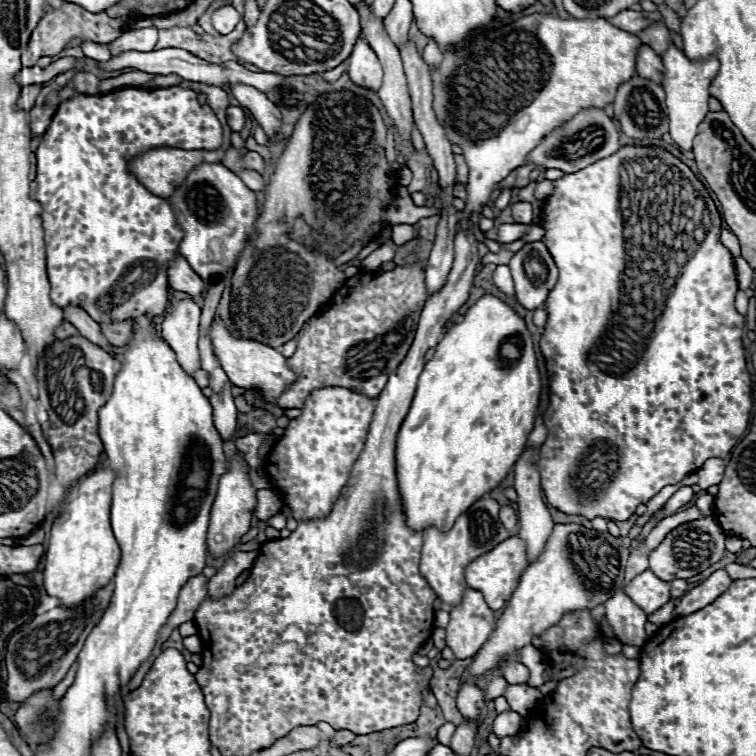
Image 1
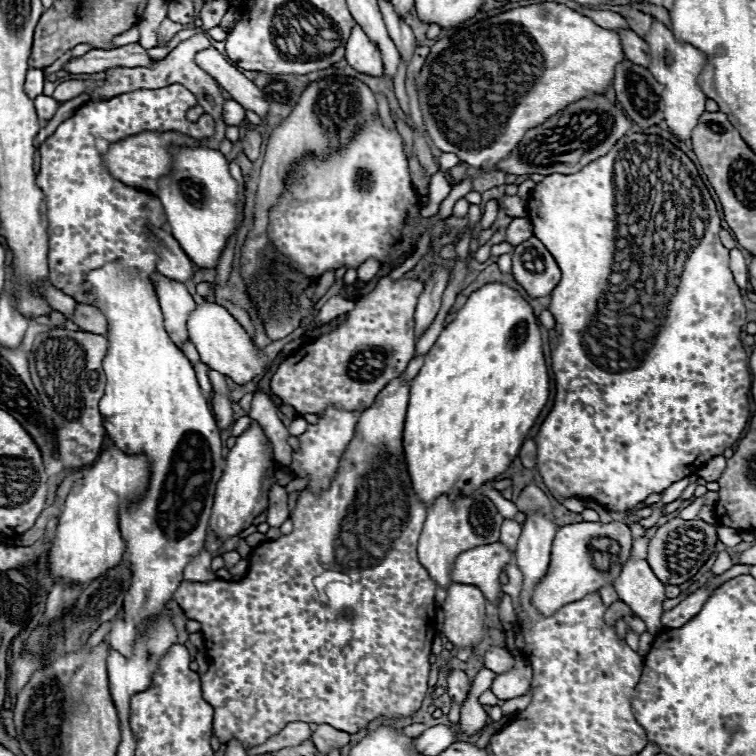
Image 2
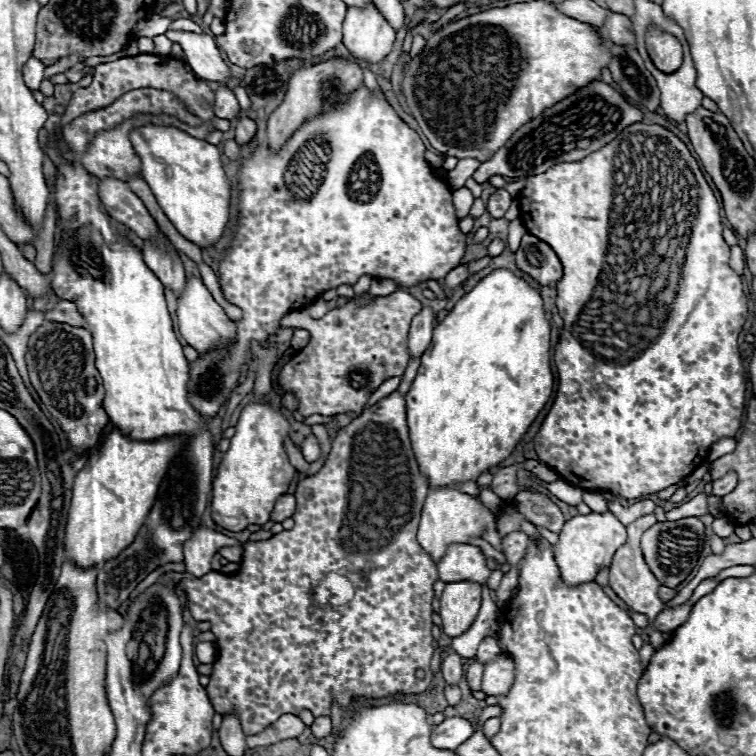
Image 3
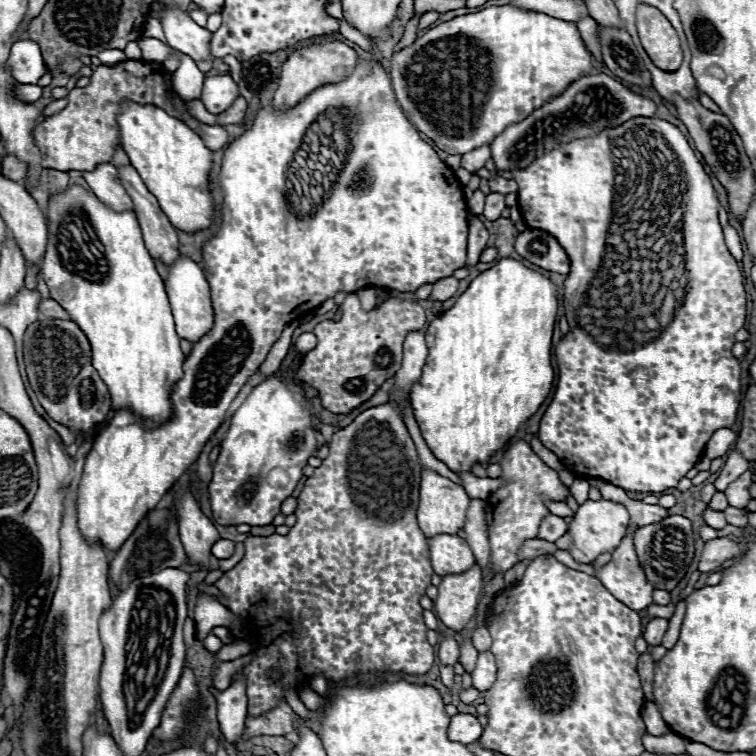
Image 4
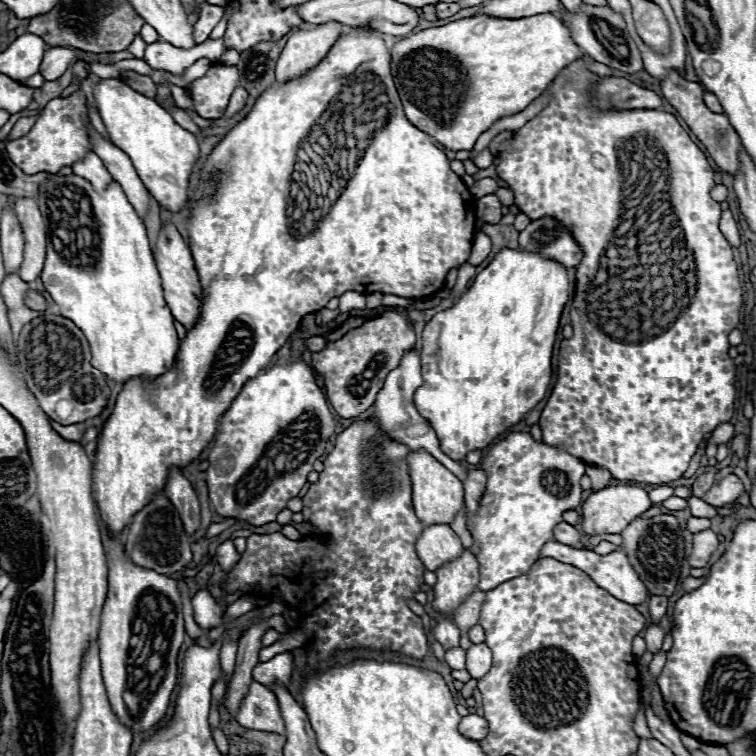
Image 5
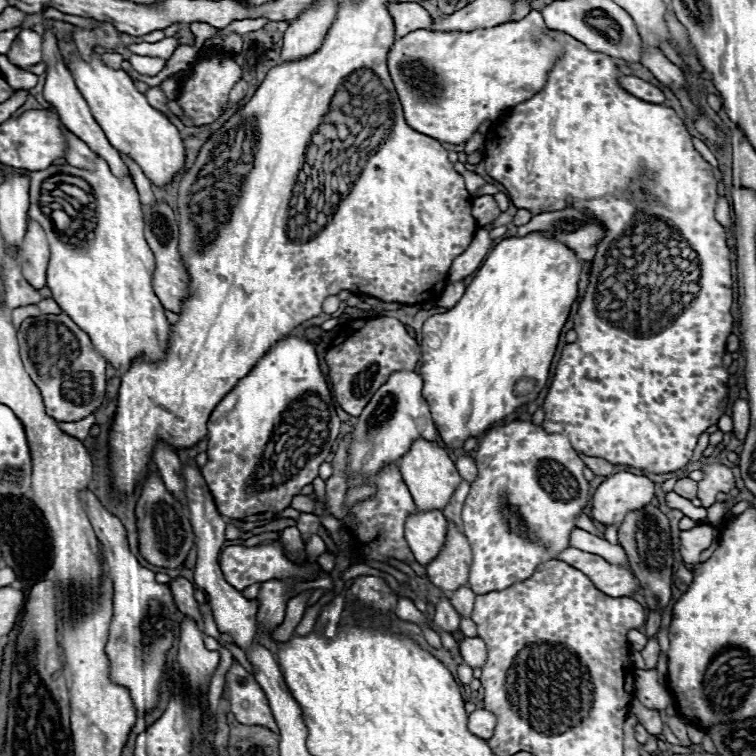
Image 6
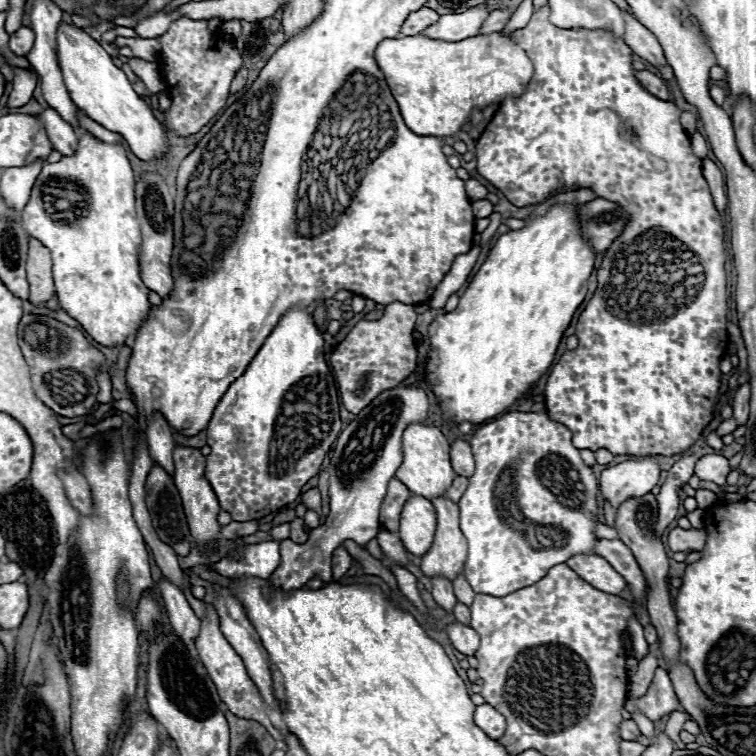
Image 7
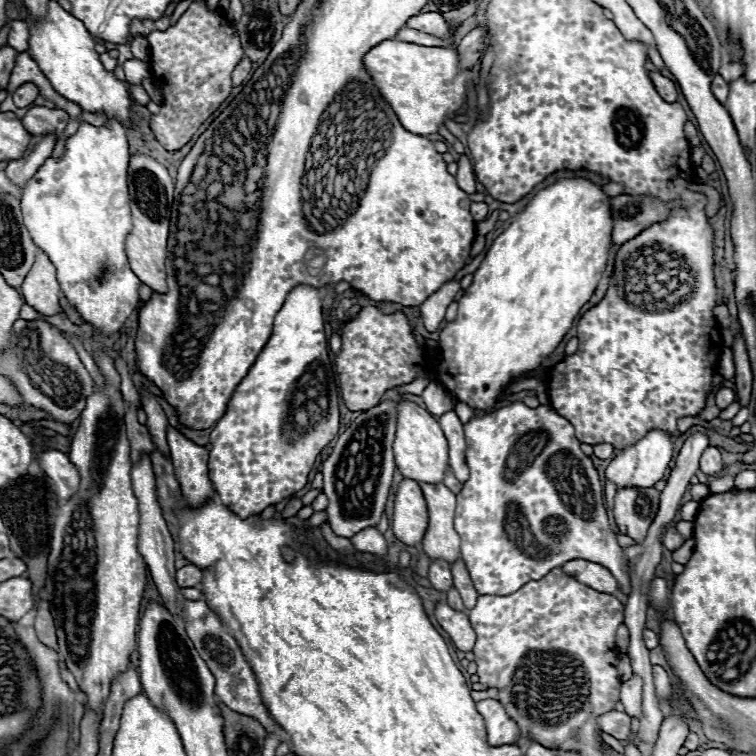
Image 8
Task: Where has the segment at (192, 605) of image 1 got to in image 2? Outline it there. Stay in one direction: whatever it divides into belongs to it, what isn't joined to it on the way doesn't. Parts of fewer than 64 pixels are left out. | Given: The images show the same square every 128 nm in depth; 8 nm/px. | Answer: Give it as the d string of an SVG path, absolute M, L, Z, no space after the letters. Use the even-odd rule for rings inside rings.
M202 548L196 556L192 556L188 566L184 568L184 580L190 580L190 582L210 582L210 580L214 580L216 574L210 568L210 560L212 560L212 554L206 548Z

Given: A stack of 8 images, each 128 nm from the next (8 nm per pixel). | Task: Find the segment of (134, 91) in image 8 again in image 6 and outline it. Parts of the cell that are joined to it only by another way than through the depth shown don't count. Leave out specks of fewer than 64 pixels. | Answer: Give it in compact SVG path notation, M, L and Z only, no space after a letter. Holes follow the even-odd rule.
M132 54L132 56L130 56L130 64L134 66L134 70L136 70L138 74L146 74L146 76L156 76L156 74L166 66L166 62L160 60L160 58L138 56L138 54Z

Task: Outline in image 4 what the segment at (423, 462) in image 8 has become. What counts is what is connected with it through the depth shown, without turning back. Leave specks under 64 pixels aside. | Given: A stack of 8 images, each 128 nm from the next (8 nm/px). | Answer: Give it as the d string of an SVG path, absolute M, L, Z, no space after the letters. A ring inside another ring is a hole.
M422 466L422 480L420 480L420 504L418 504L418 524L426 536L436 534L456 534L464 526L466 510L468 510L470 498L464 492L464 488L434 470Z

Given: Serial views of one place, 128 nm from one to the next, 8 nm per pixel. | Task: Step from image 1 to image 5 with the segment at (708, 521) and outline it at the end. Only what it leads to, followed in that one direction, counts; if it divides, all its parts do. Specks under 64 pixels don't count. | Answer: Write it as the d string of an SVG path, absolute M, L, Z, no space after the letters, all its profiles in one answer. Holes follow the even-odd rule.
M660 514L654 518L636 518L622 532L622 550L626 552L630 564L636 568L640 580L646 584L648 592L654 596L670 598L684 560L684 540L680 536L678 520L670 514Z

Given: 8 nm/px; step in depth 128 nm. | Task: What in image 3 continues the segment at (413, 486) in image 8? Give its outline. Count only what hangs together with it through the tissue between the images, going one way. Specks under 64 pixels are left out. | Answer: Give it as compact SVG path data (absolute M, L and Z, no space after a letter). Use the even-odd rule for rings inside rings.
M450 544L436 566L442 582L472 580L484 584L490 576L486 556L478 546L470 544Z

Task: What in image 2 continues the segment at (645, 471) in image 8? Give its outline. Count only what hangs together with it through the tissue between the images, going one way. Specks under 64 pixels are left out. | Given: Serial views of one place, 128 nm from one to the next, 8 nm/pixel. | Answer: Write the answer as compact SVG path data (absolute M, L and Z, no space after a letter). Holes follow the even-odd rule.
M576 522L560 526L552 544L552 560L548 574L536 586L532 604L544 614L550 616L558 608L568 602L576 602L590 592L600 590L606 582L612 582L622 566L626 564L632 550L632 536L630 528L622 522ZM604 542L616 542L620 548L600 548Z

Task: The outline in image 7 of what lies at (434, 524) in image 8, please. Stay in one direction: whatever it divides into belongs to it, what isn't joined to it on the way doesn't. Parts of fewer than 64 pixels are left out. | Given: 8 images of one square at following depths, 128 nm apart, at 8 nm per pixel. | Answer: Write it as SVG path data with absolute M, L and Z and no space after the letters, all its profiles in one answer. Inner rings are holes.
M438 496L436 500L432 500L432 504L436 508L436 534L430 550L422 556L422 572L430 578L444 576L448 580L454 580L462 572L462 566L468 556L468 544L458 528L458 504L452 502L448 496Z

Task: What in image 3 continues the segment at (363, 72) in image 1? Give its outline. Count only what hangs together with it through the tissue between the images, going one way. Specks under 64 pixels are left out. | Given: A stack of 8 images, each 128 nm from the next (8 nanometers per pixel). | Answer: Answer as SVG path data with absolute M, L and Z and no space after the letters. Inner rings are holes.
M368 2L364 8L348 6L344 18L344 44L354 58L378 64L392 50L394 38L394 28L374 2Z

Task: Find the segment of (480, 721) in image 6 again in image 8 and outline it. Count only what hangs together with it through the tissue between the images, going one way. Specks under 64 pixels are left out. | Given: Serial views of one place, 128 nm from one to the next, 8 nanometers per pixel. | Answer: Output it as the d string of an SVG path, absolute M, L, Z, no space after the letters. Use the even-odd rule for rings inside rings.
M486 698L476 702L476 708L486 720L488 744L502 746L502 744L516 744L518 740L522 740L518 724L506 714L506 708L500 704L500 700Z

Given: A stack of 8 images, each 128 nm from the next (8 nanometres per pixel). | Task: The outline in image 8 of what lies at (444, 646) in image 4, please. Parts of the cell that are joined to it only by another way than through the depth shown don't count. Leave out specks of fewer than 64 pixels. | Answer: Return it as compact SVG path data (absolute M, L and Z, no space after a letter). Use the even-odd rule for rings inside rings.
M432 560L430 564L430 572L428 572L428 578L432 582L432 586L436 590L442 590L446 592L450 586L452 586L452 574L450 574L450 564L446 560Z

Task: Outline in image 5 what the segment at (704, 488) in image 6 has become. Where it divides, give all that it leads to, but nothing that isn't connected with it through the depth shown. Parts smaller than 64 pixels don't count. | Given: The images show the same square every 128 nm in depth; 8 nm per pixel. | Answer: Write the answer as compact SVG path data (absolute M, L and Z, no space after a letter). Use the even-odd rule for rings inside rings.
M730 474L730 476L722 478L718 484L712 484L712 488L702 496L702 500L712 506L724 506L724 504L736 502L736 498L742 492L744 492L744 486L742 486L740 478Z

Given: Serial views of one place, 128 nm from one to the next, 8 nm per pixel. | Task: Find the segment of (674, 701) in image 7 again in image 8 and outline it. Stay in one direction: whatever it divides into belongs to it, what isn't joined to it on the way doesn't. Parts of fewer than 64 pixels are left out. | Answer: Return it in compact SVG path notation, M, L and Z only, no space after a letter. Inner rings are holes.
M654 664L652 666L652 672L654 672L654 686L656 686L656 696L658 698L666 698L666 700L674 700L672 696L672 682L670 682L670 676L668 676L668 672L662 668L662 666L658 666L658 664Z

